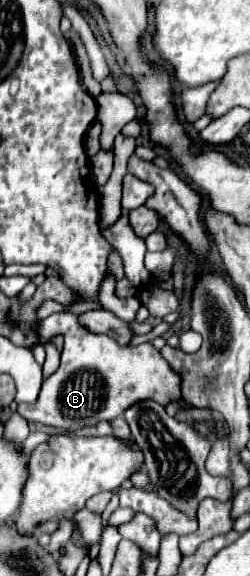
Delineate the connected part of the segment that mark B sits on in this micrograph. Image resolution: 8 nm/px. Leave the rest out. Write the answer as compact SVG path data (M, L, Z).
M51 314L45 320L41 320L39 334L46 339L46 333L60 333L65 338L65 346L61 352L61 364L55 374L43 380L43 388L39 398L33 404L18 404L17 412L27 418L29 422L39 422L45 426L53 426L59 430L83 430L93 428L103 420L115 420L123 416L123 410L127 406L133 406L137 402L155 400L159 404L173 402L181 398L179 390L179 376L169 368L169 364L163 360L159 350L155 350L149 342L139 346L119 346L113 338L107 338L105 334L93 334L77 324L75 314Z

